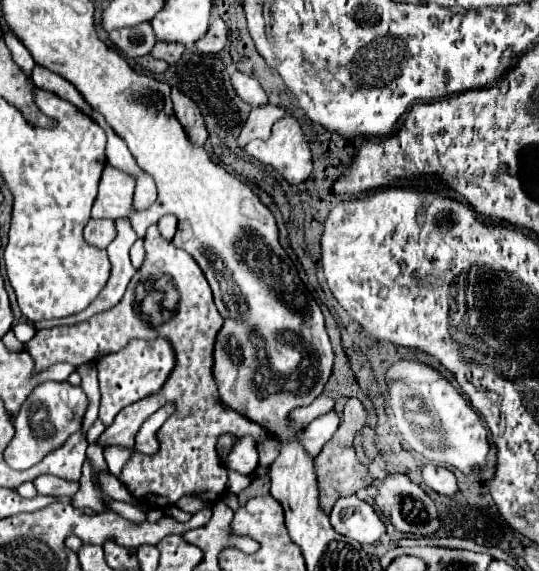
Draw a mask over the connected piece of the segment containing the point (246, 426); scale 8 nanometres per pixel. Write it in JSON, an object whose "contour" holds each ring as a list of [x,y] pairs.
{"contour":[[[153,224],[148,228],[146,236],[144,236],[144,248],[146,248],[146,262],[142,264],[142,268],[134,274],[134,278],[130,280],[130,286],[126,288],[124,298],[110,310],[96,314],[94,318],[74,324],[74,326],[59,326],[51,329],[41,329],[36,332],[36,336],[26,344],[26,350],[32,354],[35,362],[35,371],[46,369],[46,366],[52,366],[58,362],[68,362],[72,366],[82,366],[94,360],[96,354],[111,354],[120,351],[130,340],[135,338],[142,340],[154,340],[154,338],[166,338],[168,342],[172,342],[172,350],[174,350],[174,358],[176,358],[176,366],[170,372],[170,378],[166,380],[166,386],[162,386],[162,390],[158,390],[158,394],[146,396],[126,408],[122,408],[114,422],[104,430],[104,434],[98,438],[98,446],[120,446],[124,450],[134,450],[134,438],[142,426],[142,422],[154,414],[164,402],[172,400],[176,402],[176,412],[162,424],[162,428],[156,432],[158,438],[158,452],[152,456],[134,452],[132,458],[126,462],[126,468],[122,468],[122,474],[118,476],[118,480],[130,490],[130,494],[138,500],[144,502],[146,506],[152,508],[170,508],[178,502],[178,498],[186,496],[186,494],[194,494],[196,498],[202,498],[207,503],[216,502],[222,494],[226,492],[226,483],[228,475],[225,467],[216,452],[216,442],[222,434],[234,434],[234,436],[244,436],[244,434],[252,434],[256,440],[262,438],[264,434],[268,434],[266,430],[262,430],[260,426],[256,426],[256,422],[250,422],[246,416],[230,410],[226,404],[220,402],[218,398],[218,390],[216,390],[216,382],[212,378],[212,348],[214,348],[214,338],[216,332],[222,328],[222,316],[214,306],[212,300],[212,290],[200,270],[200,266],[194,262],[194,258],[190,254],[186,254],[180,248],[174,248],[172,242],[166,242],[160,232],[158,232],[157,224]]]}

